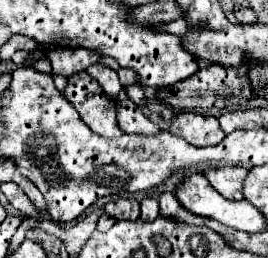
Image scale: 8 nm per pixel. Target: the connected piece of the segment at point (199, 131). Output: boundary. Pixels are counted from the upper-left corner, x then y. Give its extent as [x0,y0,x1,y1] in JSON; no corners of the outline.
[169,112,225,146]

